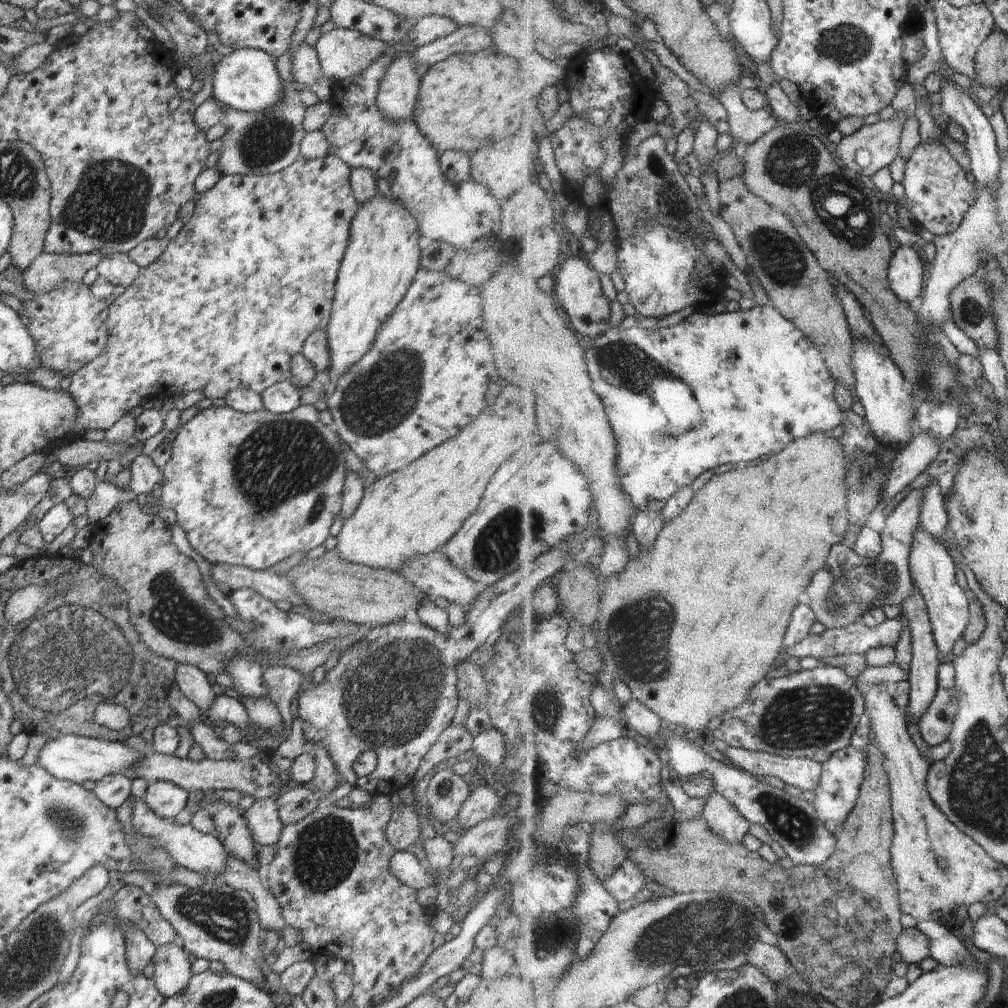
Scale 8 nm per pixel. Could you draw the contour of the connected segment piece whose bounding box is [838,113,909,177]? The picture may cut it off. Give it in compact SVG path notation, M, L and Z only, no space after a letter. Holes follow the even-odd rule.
M897 113L889 121L878 121L864 125L856 134L848 135L838 144L838 154L848 168L871 177L878 170L890 166L900 156L900 140L908 113ZM869 150L872 163L867 168L858 162L858 152Z

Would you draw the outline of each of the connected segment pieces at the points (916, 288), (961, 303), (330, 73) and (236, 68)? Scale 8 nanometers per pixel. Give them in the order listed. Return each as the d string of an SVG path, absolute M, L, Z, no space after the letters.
M909 246L900 247L895 253L889 274L895 293L906 302L914 302L926 284L924 262L918 250Z
M985 268L980 269L974 276L967 278L951 294L952 316L959 326L959 331L966 332L979 348L998 349L1002 344L1000 342L998 315L995 314L995 302L998 301L997 294L998 288L987 280Z
M334 27L327 33L322 33L314 50L317 52L323 76L332 82L342 82L358 76L365 71L378 57L384 54L392 43L385 43L378 39L370 38L357 30L344 27Z
M236 49L228 55L222 55L220 62L214 65L212 94L220 103L245 113L257 113L271 109L283 97L283 82L274 65L275 59L267 52L258 49Z

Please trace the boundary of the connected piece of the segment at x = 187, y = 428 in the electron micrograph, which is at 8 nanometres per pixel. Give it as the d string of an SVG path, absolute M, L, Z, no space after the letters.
M302 404L292 412L282 414L276 414L264 408L253 413L241 413L227 405L204 409L190 421L177 428L176 437L172 441L171 458L161 470L164 475L161 496L157 499L152 498L152 501L161 504L163 508L172 508L176 512L179 527L186 532L192 548L210 563L224 563L264 571L274 564L278 564L284 558L292 556L294 552L304 550L309 554L313 548L320 546L328 538L330 526L339 516L348 470L345 463L344 442L336 434L334 427L323 424L318 419L318 415L319 411L316 410L314 405Z

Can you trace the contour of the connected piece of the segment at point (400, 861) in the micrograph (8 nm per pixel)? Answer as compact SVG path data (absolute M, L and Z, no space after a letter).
M395 851L390 859L389 869L401 883L412 887L414 890L422 890L427 886L439 887L410 851Z

